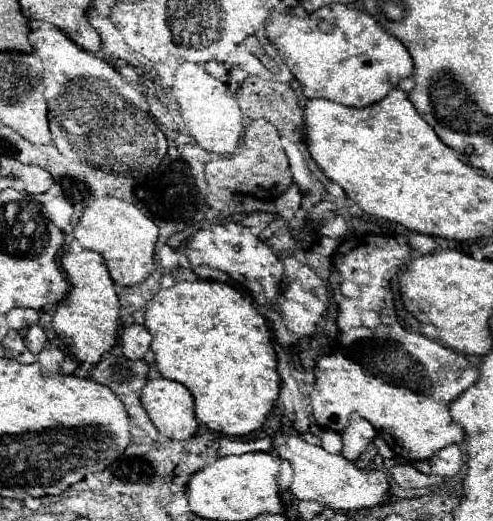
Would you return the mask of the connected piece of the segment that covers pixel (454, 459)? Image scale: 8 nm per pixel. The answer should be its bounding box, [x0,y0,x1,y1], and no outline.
[432,443,462,477]

